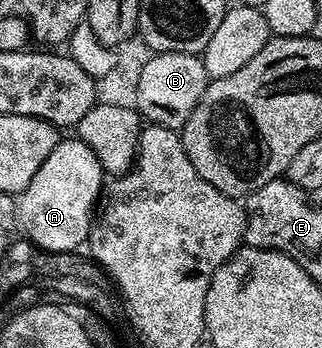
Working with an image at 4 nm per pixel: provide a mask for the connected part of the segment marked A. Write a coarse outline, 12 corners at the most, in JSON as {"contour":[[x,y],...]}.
{"contour":[[64,138],[18,196],[22,234],[75,251],[91,234],[105,172]]}

